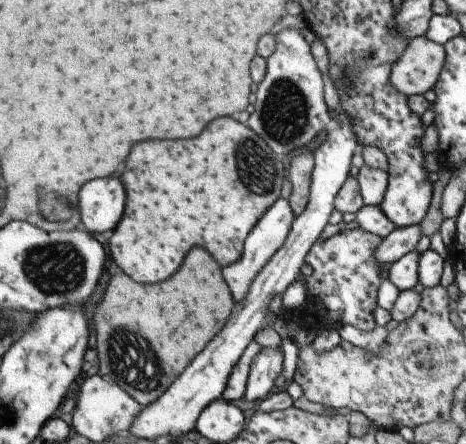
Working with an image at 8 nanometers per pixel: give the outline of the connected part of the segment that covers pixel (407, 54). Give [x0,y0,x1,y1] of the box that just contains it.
[389,35,445,96]

